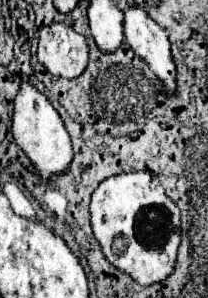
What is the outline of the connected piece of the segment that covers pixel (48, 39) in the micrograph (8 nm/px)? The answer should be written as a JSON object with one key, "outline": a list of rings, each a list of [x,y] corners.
{"outline":[[[50,24],[40,30],[38,60],[54,76],[78,78],[88,64],[86,38],[66,24]]]}

